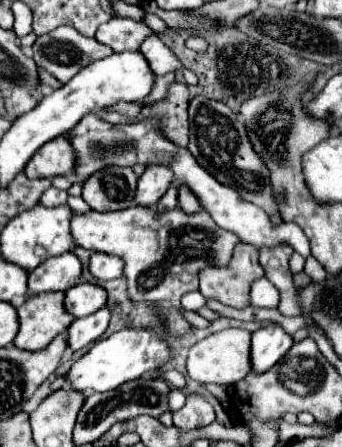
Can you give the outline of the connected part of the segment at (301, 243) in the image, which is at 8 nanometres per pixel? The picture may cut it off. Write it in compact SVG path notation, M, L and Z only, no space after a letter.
M87 113L73 129L63 133L61 137L65 137L75 151L75 175L77 175L79 183L87 181L93 173L97 173L105 167L111 167L111 165L119 165L119 167L165 165L175 175L175 181L171 185L177 189L183 185L189 187L195 193L195 197L199 199L201 207L211 215L211 219L221 229L235 233L241 241L257 245L259 249L273 247L279 243L289 243L299 255L303 255L303 257L311 255L309 237L301 231L299 225L283 223L279 227L273 227L267 213L261 207L245 201L233 187L219 183L207 169L203 169L197 163L197 159L189 153L189 149L179 147L173 141L169 141L161 133L161 119L159 117L147 117L139 123L129 123L129 125L113 125L113 123L103 121L97 113Z

